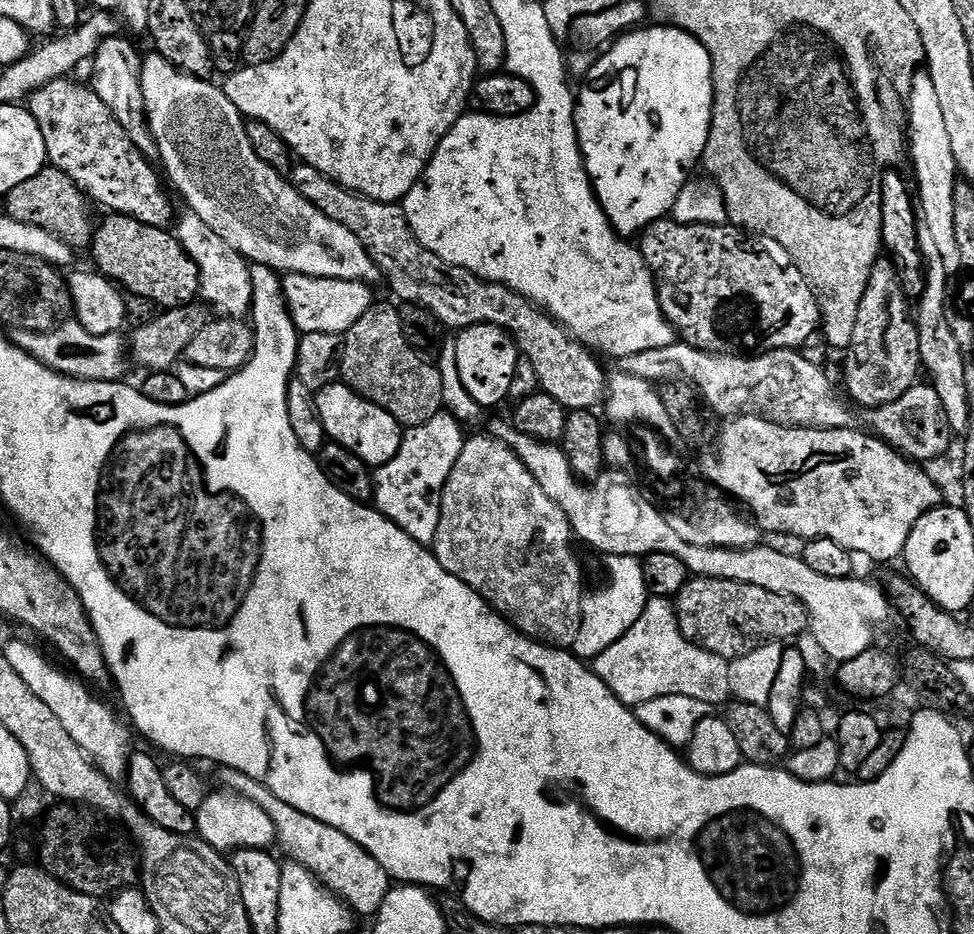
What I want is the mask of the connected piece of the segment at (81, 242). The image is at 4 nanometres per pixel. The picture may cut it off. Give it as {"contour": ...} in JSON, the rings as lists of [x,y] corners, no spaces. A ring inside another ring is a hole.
{"contour":[[[51,166],[43,168],[34,178],[29,178],[22,185],[10,190],[6,201],[6,214],[11,220],[40,226],[42,230],[48,230],[50,234],[62,238],[62,242],[66,242],[74,250],[87,249],[91,245],[94,220],[92,224],[92,212],[88,209],[90,201],[72,179],[62,174],[62,170]]]}

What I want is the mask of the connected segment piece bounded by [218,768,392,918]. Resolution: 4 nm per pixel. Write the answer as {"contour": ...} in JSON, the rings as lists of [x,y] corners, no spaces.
{"contour":[[[220,768],[218,774],[221,787],[262,807],[275,826],[277,845],[289,855],[291,861],[311,870],[317,880],[347,903],[355,915],[369,918],[377,915],[385,896],[392,888],[392,879],[388,871],[364,847],[358,846],[352,838],[334,827],[326,826],[292,806],[287,806],[268,787],[255,782],[248,774],[233,768]]]}

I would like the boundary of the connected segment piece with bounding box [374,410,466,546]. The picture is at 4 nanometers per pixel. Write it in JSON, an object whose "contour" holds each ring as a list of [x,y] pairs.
{"contour":[[[442,410],[430,418],[430,422],[407,429],[398,454],[375,469],[375,507],[420,544],[431,546],[434,542],[440,517],[440,499],[450,478],[450,470],[454,470],[454,462],[458,462],[458,454],[462,454],[465,439],[466,433],[460,429],[459,422],[448,410]]]}

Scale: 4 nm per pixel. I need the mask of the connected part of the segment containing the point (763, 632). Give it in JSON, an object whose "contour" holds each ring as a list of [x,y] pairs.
{"contour":[[[698,576],[689,579],[685,587],[674,597],[674,607],[676,621],[680,624],[680,633],[691,644],[696,644],[708,652],[718,654],[729,662],[738,659],[739,656],[746,655],[753,642],[792,642],[788,640],[802,635],[803,632],[805,635],[810,628],[808,611],[804,609],[802,602],[789,596],[774,594],[770,590],[762,590],[762,586],[723,580],[722,578]]]}

